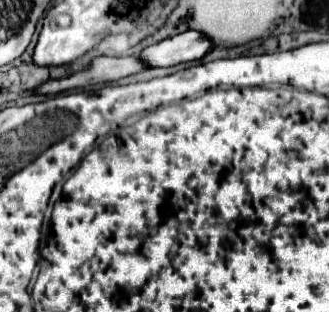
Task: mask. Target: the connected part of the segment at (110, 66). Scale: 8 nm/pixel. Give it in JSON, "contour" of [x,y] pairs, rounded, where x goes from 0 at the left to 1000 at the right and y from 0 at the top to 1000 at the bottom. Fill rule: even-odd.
{"contour":[[[292,183],[267,228],[231,234],[201,253],[146,260],[128,279],[116,279],[116,298],[182,298],[219,279],[255,279],[280,266],[328,266],[371,247],[389,247],[401,234],[426,234],[450,221],[450,202],[426,183]]]}

